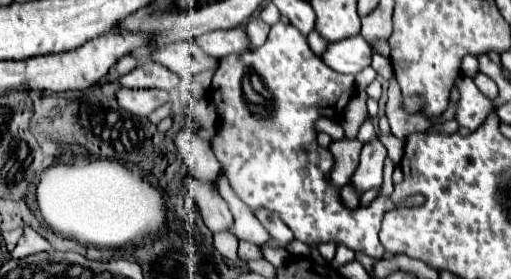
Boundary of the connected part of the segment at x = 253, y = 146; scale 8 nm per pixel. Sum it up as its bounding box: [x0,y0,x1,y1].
[209,21,393,259]

